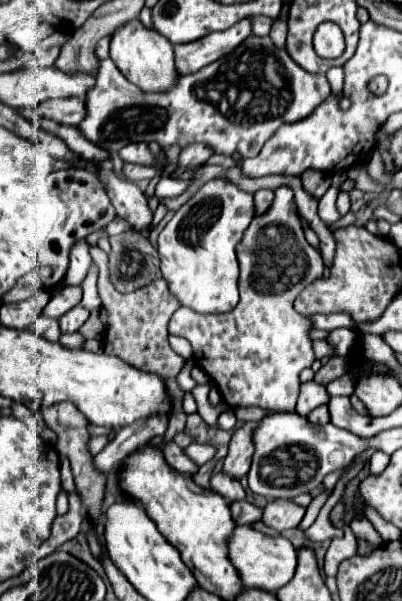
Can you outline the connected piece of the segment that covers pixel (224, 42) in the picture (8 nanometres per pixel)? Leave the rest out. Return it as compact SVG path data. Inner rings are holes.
M246 17L226 31L210 33L202 39L174 45L178 73L188 75L218 61L220 57L234 51L240 43L244 43L244 39L248 39L250 35L252 35L252 21Z

